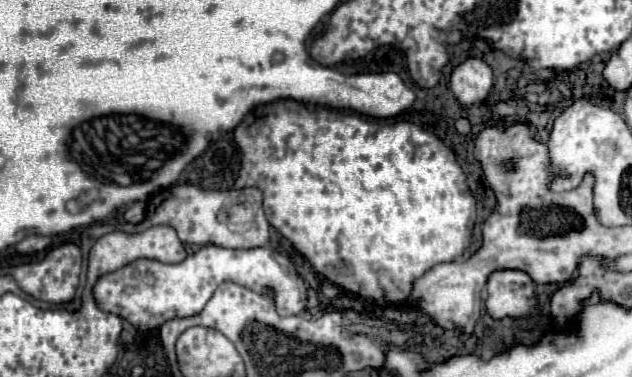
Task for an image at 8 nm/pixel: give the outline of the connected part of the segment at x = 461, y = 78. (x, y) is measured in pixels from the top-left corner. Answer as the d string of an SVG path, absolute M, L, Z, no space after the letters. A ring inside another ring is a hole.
M466 59L450 75L450 89L462 107L482 105L492 87L492 69L482 59Z

